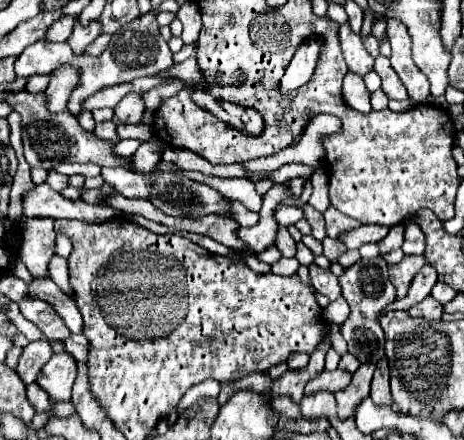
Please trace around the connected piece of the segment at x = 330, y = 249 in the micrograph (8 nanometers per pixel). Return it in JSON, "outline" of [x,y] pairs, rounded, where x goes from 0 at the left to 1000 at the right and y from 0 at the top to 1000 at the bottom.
{"outline":[[[703,541],[698,545],[698,582],[711,591],[711,595],[724,595],[750,564],[733,550],[733,545],[716,545],[716,541]]]}

